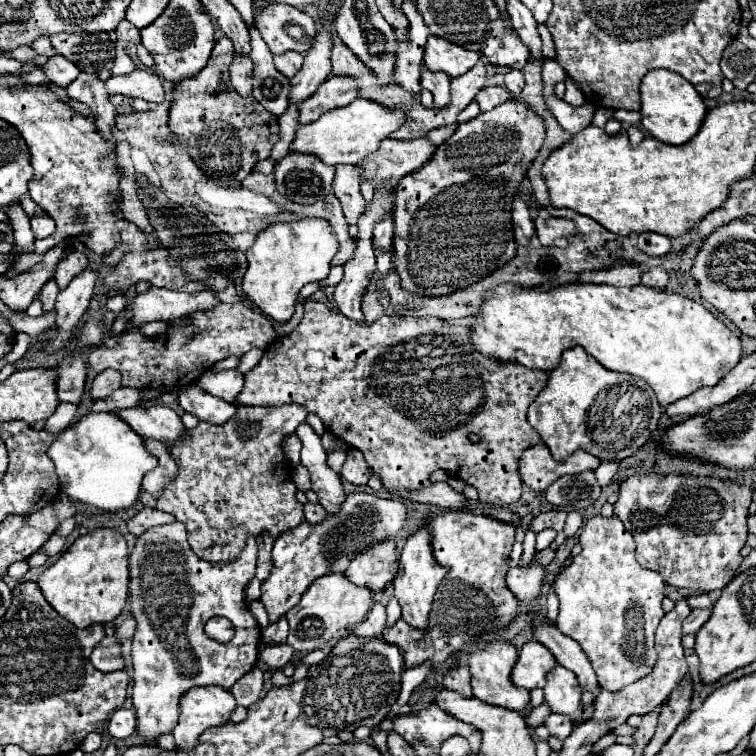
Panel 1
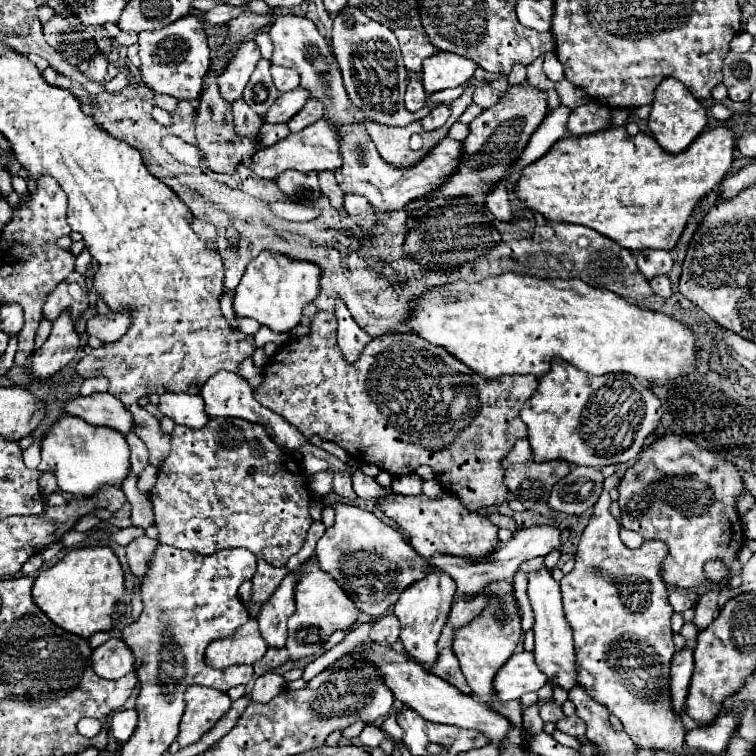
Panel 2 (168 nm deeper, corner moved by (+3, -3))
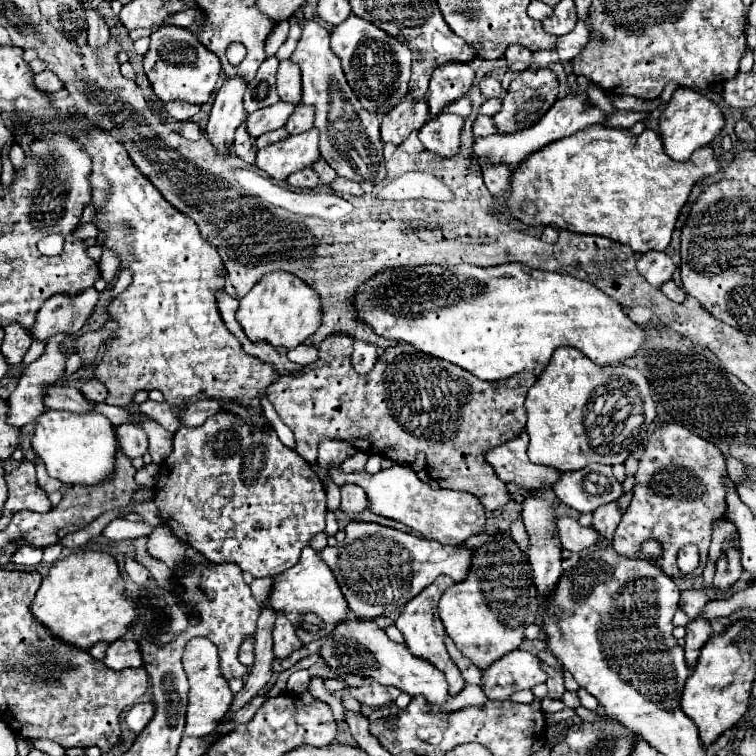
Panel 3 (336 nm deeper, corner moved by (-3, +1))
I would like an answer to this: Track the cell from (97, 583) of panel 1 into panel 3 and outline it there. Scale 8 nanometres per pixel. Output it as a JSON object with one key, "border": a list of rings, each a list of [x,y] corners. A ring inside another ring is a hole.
{"border":[[[79,552],[55,562],[41,582],[41,590],[31,604],[31,614],[53,638],[79,650],[91,650],[97,642],[113,644],[137,622],[137,608],[127,600],[113,556],[101,552]]]}

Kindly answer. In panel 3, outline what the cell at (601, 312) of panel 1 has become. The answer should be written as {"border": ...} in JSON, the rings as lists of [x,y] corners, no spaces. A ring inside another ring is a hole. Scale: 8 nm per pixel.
{"border":[[[435,264],[417,268],[385,268],[355,290],[353,308],[357,312],[357,320],[371,326],[375,334],[387,340],[407,342],[417,352],[451,362],[487,382],[497,382],[523,370],[541,374],[559,346],[577,348],[595,364],[607,366],[635,356],[645,342],[645,332],[629,320],[623,308],[589,282],[519,264],[501,264],[491,268],[473,264],[457,264],[449,268]]]}

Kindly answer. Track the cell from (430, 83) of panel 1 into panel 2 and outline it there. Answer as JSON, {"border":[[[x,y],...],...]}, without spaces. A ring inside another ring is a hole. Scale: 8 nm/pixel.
{"border":[[[437,104],[431,112],[429,112],[429,116],[425,116],[423,120],[421,120],[421,124],[425,126],[425,130],[435,130],[435,128],[439,128],[439,126],[443,126],[445,122],[447,122],[447,118],[449,118],[449,114],[451,114],[451,108],[449,108],[449,104]]]}

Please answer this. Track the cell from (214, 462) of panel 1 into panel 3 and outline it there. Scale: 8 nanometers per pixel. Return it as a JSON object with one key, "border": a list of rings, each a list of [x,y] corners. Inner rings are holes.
{"border":[[[217,412],[213,416],[207,418],[207,422],[203,426],[197,428],[185,428],[181,426],[175,432],[175,440],[173,440],[173,452],[161,462],[161,474],[159,474],[159,484],[157,484],[157,500],[153,498],[153,502],[157,504],[161,522],[165,526],[169,526],[173,530],[173,534],[185,542],[187,546],[193,546],[195,550],[199,550],[207,560],[215,562],[215,564],[225,564],[225,562],[233,562],[237,564],[241,570],[249,570],[255,578],[265,578],[265,576],[277,576],[285,570],[289,570],[291,566],[297,564],[301,550],[309,544],[309,540],[323,532],[325,528],[325,490],[323,484],[319,480],[319,476],[311,470],[311,466],[291,448],[287,448],[275,434],[275,430],[255,430],[253,426],[247,426],[245,422],[239,422],[239,418],[231,418],[231,414],[223,414]]]}

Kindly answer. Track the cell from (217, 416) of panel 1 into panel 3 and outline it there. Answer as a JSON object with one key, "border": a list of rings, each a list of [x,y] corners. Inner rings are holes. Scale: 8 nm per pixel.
{"border":[[[147,400],[147,402],[143,402],[143,404],[139,406],[139,410],[141,410],[143,416],[147,416],[147,418],[151,418],[153,422],[161,424],[161,426],[163,426],[167,432],[171,432],[171,434],[175,434],[175,430],[179,428],[179,420],[175,418],[175,406],[171,406],[169,402],[157,404],[157,402]]]}

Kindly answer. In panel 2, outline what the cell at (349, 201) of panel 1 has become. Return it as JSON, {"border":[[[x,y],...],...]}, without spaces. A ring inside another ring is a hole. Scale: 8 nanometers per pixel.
{"border":[[[321,172],[321,174],[319,174],[319,184],[321,184],[321,192],[329,198],[331,206],[333,206],[335,210],[339,210],[339,214],[341,214],[343,218],[347,218],[347,212],[345,212],[345,206],[343,206],[345,194],[343,194],[343,190],[337,186],[335,174],[333,174],[333,172]]]}

